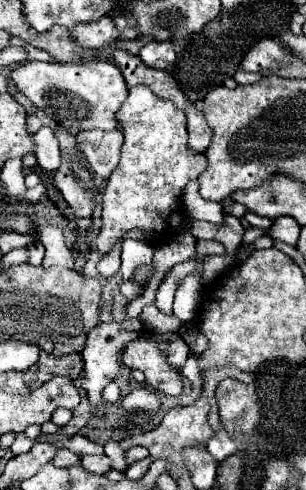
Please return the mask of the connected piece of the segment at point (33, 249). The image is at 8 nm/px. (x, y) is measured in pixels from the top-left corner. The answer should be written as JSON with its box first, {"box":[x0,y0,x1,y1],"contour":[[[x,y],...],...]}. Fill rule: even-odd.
{"box":[27,242,45,264],"contour":[[[31,242],[27,248],[29,248],[29,264],[41,264],[43,254],[45,254],[43,244],[41,242]]]}

